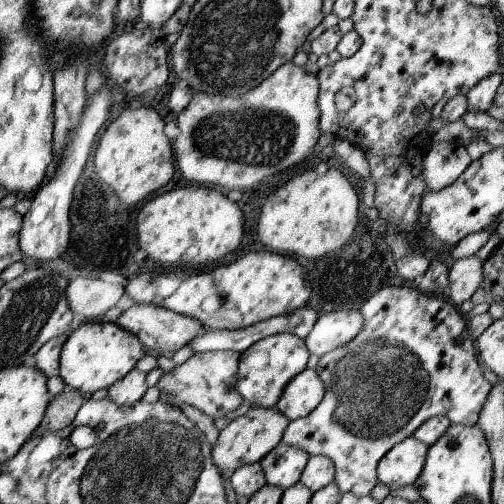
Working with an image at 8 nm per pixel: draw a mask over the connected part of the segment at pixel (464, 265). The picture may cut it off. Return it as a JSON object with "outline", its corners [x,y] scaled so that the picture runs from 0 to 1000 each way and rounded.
{"outline":[[[921,510],[891,518],[891,560],[887,593],[913,611],[919,599],[933,593],[948,575],[958,554],[960,516],[940,510]]]}

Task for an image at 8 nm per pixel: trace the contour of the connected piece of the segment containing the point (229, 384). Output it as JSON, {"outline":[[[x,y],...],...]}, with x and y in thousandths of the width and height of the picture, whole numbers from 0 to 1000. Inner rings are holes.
{"outline":[[[440,694],[385,700],[363,722],[349,724],[343,738],[323,742],[312,768],[317,792],[345,804],[347,796],[373,802],[417,829],[440,829],[486,802],[480,782],[472,778],[472,720],[478,700]]]}

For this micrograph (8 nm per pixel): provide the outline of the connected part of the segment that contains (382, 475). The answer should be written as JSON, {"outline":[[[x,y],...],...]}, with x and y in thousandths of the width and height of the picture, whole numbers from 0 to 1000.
{"outline":[[[821,863],[780,885],[750,919],[746,944],[774,972],[819,962],[841,929],[851,885]]]}

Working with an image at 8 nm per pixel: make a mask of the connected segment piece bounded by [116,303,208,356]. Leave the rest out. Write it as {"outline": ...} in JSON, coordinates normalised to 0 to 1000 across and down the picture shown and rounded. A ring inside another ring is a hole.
{"outline":[[[268,601],[240,623],[234,635],[230,635],[230,643],[266,663],[288,690],[302,690],[302,694],[313,694],[321,702],[335,702],[339,706],[357,690],[377,683],[389,667],[413,659],[413,651],[405,651],[385,631],[373,631],[373,627],[361,627],[361,623],[331,611],[317,611],[298,603]]]}

